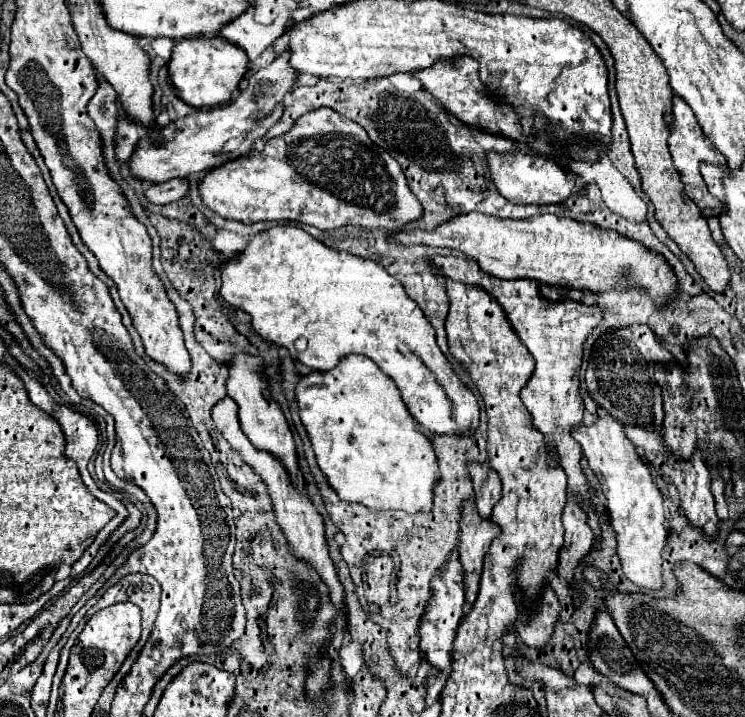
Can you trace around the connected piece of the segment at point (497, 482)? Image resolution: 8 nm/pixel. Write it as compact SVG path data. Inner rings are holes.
M469 461L467 471L475 487L475 503L481 517L491 517L493 505L501 497L501 477L487 463L479 461Z

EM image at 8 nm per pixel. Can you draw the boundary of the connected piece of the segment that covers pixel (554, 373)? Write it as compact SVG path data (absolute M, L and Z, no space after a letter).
M435 257L433 263L441 267L445 277L451 277L461 283L479 285L491 293L497 303L503 307L509 323L519 333L519 339L529 349L529 353L535 359L535 373L521 391L521 401L533 415L533 425L545 433L545 441L549 441L549 447L555 447L559 453L559 463L565 469L569 477L567 489L571 493L577 493L581 505L585 505L585 511L589 513L589 525L599 537L599 521L593 513L593 501L589 495L589 485L583 475L583 469L579 465L581 459L581 447L571 437L571 429L583 421L583 399L579 393L579 369L583 361L583 345L591 337L593 329L601 323L603 311L597 305L585 305L581 301L549 301L541 295L537 281L533 279L499 279L489 273L485 273L477 261L469 261L463 257Z

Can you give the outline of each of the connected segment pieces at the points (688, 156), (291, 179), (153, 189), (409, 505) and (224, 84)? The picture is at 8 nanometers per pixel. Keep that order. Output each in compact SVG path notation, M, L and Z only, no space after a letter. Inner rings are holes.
M673 95L671 99L671 111L673 111L673 123L669 127L669 151L673 157L673 163L677 165L681 179L685 181L685 191L689 193L689 197L693 197L693 201L701 207L703 217L711 217L711 215L719 215L721 213L721 203L707 191L707 185L699 173L699 163L707 161L707 163L715 163L715 165L723 165L725 157L713 147L713 143L705 137L701 125L697 123L697 119L693 117L693 111L689 109L689 105L685 105L685 101L679 95Z
M325 107L299 117L291 131L267 141L263 151L251 149L247 155L207 171L199 183L199 193L203 203L223 219L241 223L301 221L321 231L343 225L399 229L421 215L421 203L411 193L401 165L377 147L361 125Z
M173 179L161 185L151 185L145 191L145 197L155 205L167 205L179 201L185 195L185 191L187 191L187 179Z
M345 355L331 371L311 371L299 377L295 387L299 415L311 439L315 459L331 489L349 503L363 503L369 509L401 509L407 513L433 507L433 485L439 479L437 459L427 435L415 425L399 395L397 385L377 369L365 355Z
M211 35L211 37L189 37L175 43L171 59L167 63L169 77L177 89L177 95L191 107L203 109L203 107L217 107L221 103L227 103L233 99L233 93L239 87L239 81L243 79L249 59L243 49L237 49L237 45L231 45L227 41L221 41L223 37Z

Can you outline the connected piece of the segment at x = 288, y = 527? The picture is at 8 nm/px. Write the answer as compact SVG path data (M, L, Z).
M225 397L223 401L219 401L213 411L213 421L217 425L217 429L221 431L221 435L231 443L231 447L241 455L241 459L261 477L261 481L265 483L267 487L267 493L273 501L273 511L275 511L275 519L277 519L277 525L281 527L285 539L287 539L287 545L289 545L289 551L291 555L295 555L299 561L305 561L307 565L311 565L321 581L327 585L329 589L329 599L331 599L331 605L337 609L337 613L343 613L345 609L345 591L343 591L343 585L337 577L337 571L335 571L335 565L329 557L329 551L327 551L327 541L325 541L325 527L323 527L323 517L321 513L313 507L313 503L309 501L307 495L301 495L289 481L289 475L285 473L285 469L281 469L281 463L271 457L269 453L265 451L259 451L255 449L249 439L243 435L241 427L239 427L239 419L237 419L237 405L233 399Z

